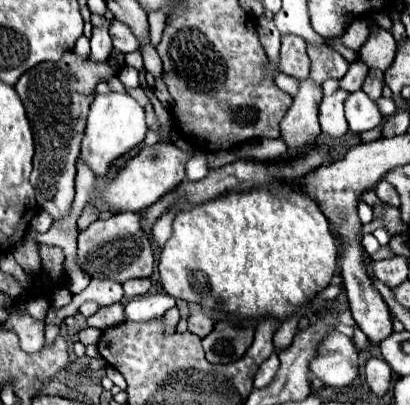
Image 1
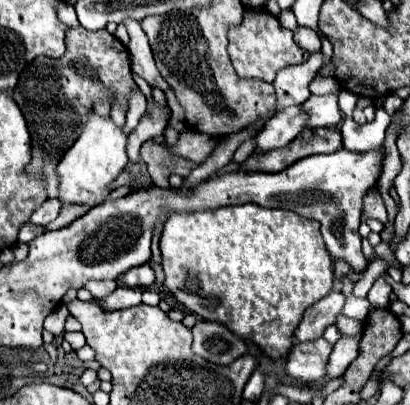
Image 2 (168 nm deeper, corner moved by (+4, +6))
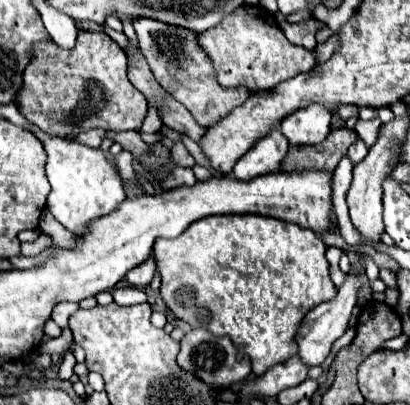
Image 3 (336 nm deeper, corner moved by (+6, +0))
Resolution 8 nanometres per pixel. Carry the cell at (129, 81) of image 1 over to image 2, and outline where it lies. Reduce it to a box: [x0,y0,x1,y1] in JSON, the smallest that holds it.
[124,90,146,134]

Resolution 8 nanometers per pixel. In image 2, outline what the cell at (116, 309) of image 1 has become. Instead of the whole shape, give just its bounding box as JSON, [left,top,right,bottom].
[98,286,142,310]

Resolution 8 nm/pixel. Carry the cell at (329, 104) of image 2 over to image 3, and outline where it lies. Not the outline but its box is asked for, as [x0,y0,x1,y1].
[280,102,332,146]

